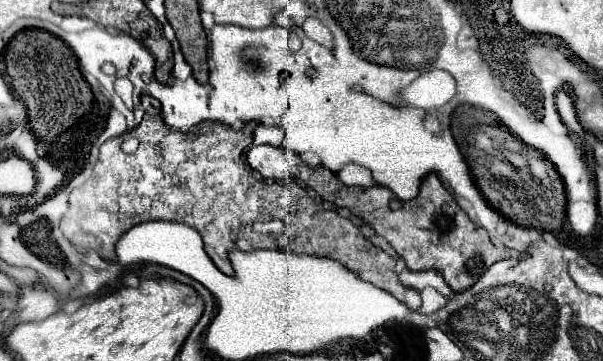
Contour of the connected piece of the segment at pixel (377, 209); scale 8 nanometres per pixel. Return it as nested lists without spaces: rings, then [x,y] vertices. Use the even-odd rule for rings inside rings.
[[[270,144],[252,146],[246,154],[246,160],[252,170],[258,170],[264,178],[288,178],[296,176],[306,186],[310,186],[324,202],[330,202],[338,208],[348,208],[354,216],[362,218],[378,236],[382,236],[396,252],[404,258],[410,270],[438,270],[446,284],[454,292],[462,292],[470,288],[494,262],[504,258],[524,258],[522,252],[516,250],[500,250],[496,248],[488,232],[474,222],[458,208],[454,196],[442,186],[436,174],[428,174],[416,198],[402,202],[398,200],[388,188],[372,186],[372,188],[358,188],[358,186],[344,186],[340,178],[324,166],[310,168],[306,166],[292,150],[276,148]]]

